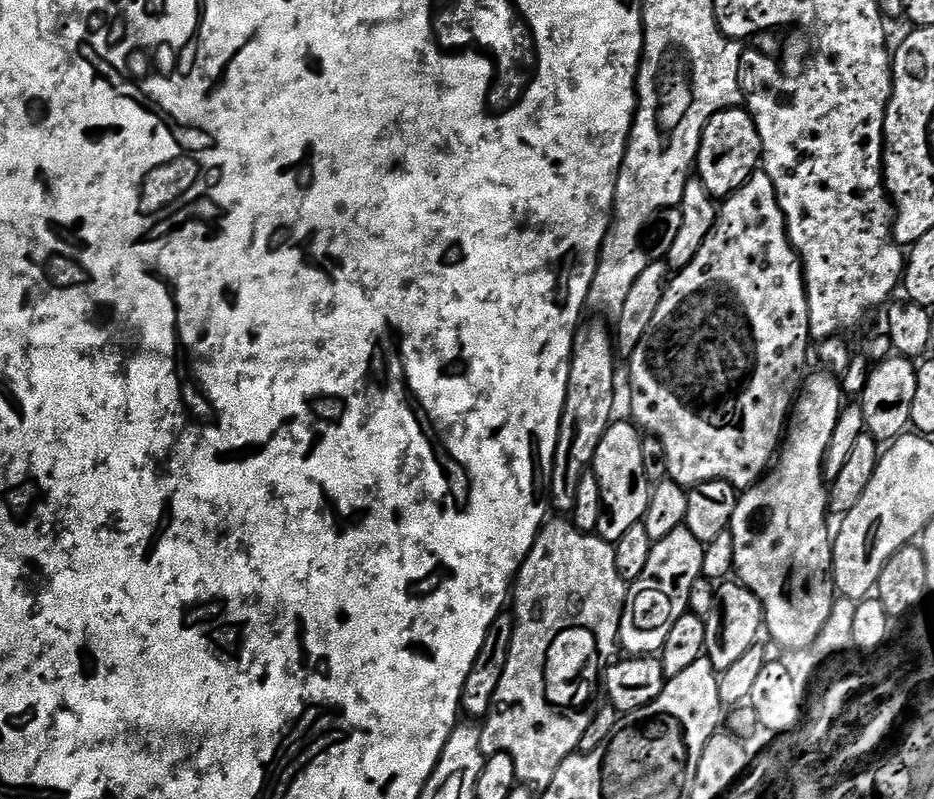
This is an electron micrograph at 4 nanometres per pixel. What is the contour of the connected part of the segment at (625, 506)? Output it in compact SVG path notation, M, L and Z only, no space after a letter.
M627 419L619 420L609 424L606 434L602 434L602 442L598 442L598 450L594 454L591 467L594 476L596 472L600 504L604 507L604 513L596 520L594 532L613 546L619 542L622 534L626 534L626 530L630 530L630 526L643 521L650 495L650 481L642 466L641 429Z

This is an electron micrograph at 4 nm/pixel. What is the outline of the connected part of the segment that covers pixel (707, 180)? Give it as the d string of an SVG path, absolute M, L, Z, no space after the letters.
M733 106L723 108L710 122L706 122L704 133L700 139L700 149L696 155L695 175L706 186L706 190L714 198L727 198L733 196L737 190L761 167L762 157L762 138L758 138L758 126L754 126L754 118L747 107Z

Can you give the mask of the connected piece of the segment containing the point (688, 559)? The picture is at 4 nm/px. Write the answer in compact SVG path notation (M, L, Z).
M682 527L673 530L671 534L666 534L666 538L655 541L650 550L650 559L646 561L646 570L642 570L639 580L633 580L628 584L628 597L624 603L624 613L620 623L620 643L619 647L624 648L629 657L633 656L656 656L666 646L666 637L670 634L670 629L678 618L687 614L688 603L690 602L690 590L694 582L701 579L703 570L703 556L705 545L690 534L688 528Z

